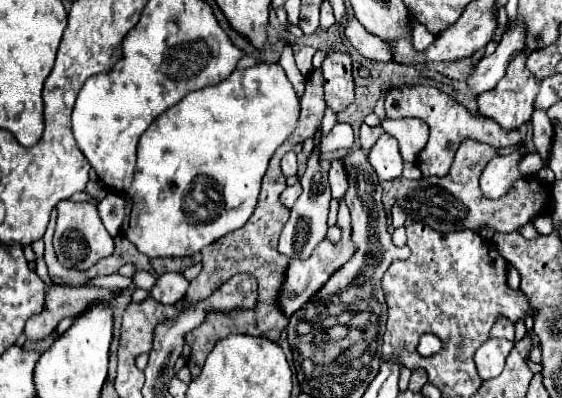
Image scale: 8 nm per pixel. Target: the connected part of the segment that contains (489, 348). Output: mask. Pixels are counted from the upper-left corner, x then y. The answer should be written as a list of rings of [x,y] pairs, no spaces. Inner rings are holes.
[[[489,338],[485,344],[481,344],[477,348],[477,352],[473,354],[473,362],[475,362],[475,368],[479,372],[479,378],[491,380],[491,378],[499,376],[511,348],[513,348],[513,342],[495,340],[495,338]]]

